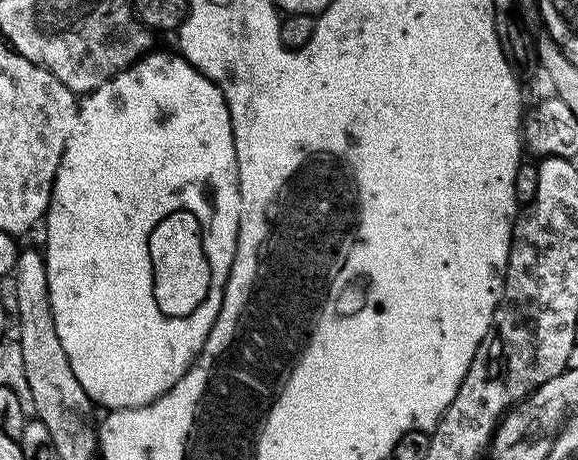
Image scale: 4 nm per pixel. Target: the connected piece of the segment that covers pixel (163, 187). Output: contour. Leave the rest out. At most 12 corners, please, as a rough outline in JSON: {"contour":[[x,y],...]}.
{"contour":[[150,52],[80,99],[43,219],[92,403],[162,398],[237,251],[227,100]]}

